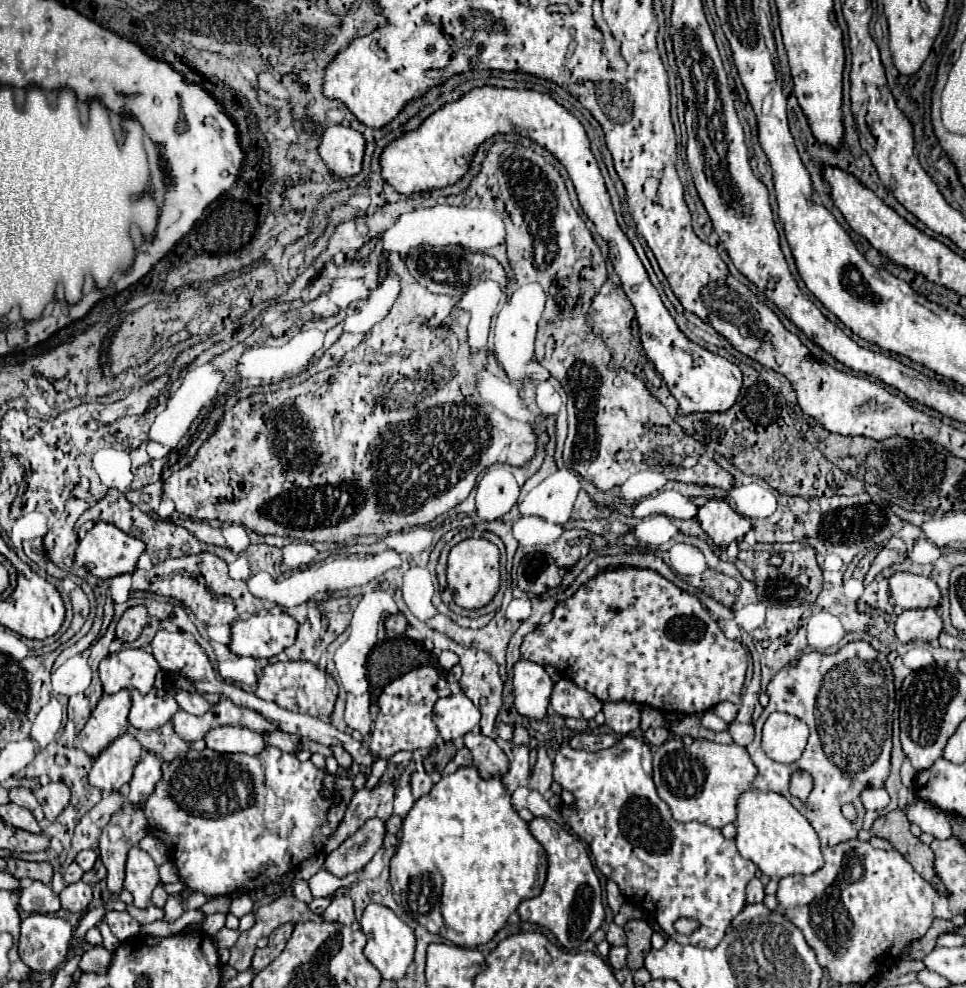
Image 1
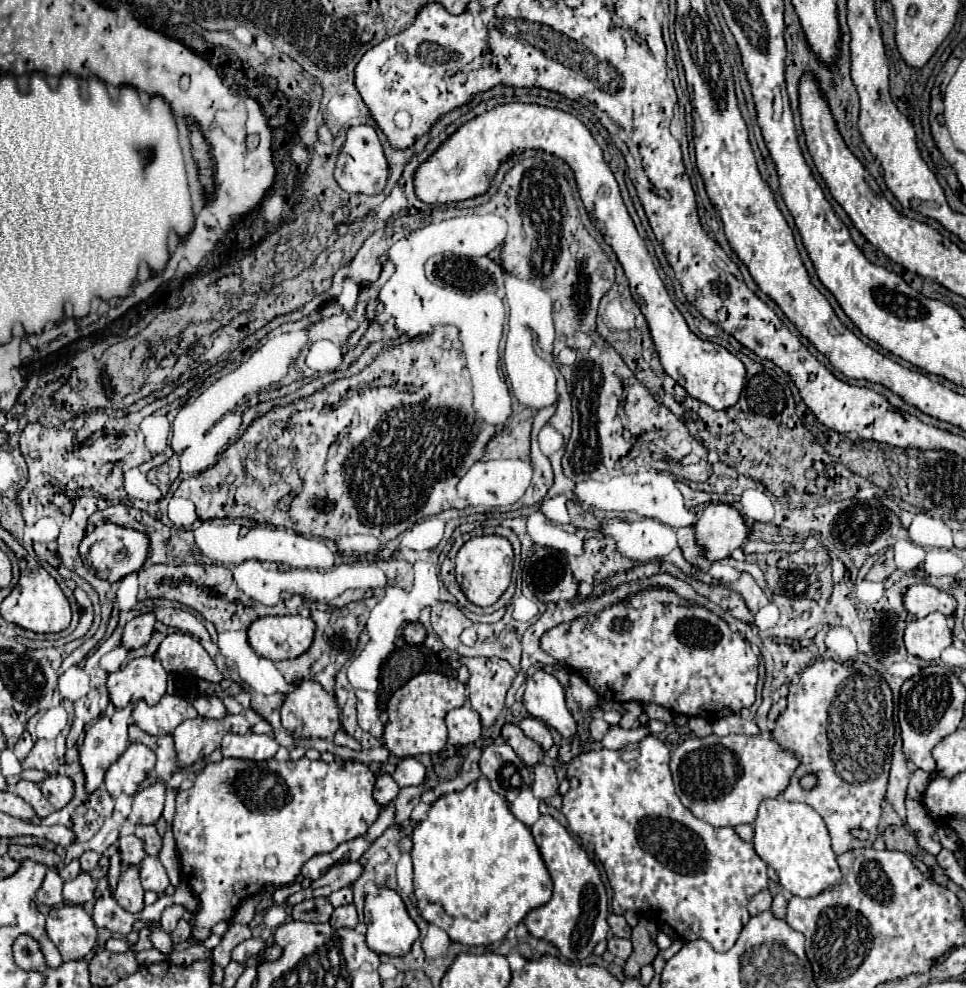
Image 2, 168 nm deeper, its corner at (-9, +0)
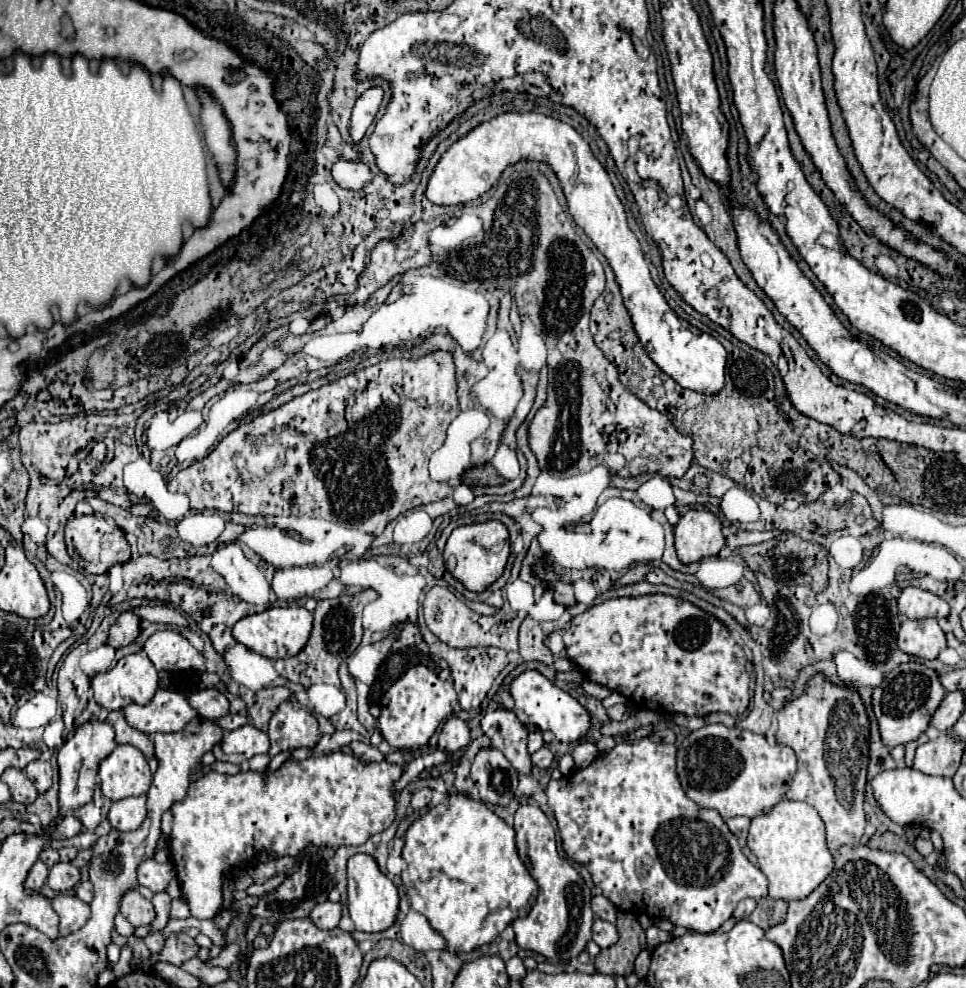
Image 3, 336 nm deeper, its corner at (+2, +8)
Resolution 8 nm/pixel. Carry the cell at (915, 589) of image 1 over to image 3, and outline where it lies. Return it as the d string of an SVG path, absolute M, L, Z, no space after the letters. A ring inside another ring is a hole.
M906 587L898 597L898 611L908 619L930 619L930 617L940 619L948 617L950 607L944 599L936 597L930 591L918 587Z

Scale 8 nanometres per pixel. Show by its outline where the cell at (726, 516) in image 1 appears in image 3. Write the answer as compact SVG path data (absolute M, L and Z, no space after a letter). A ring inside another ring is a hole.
M690 509L674 525L674 547L680 563L696 563L704 557L718 555L726 537L716 515L704 509Z

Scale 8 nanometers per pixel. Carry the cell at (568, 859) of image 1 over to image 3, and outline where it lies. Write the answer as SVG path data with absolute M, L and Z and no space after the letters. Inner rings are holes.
M524 803L518 807L514 815L514 831L520 859L526 863L530 875L540 887L530 915L512 923L516 943L518 947L540 953L554 963L568 963L570 959L578 957L592 939L594 913L590 909L590 887L582 881L580 873L558 853L554 827L538 805Z

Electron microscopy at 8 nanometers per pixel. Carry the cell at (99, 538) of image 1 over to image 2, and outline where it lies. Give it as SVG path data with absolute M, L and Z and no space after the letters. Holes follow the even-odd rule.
M105 523L97 527L95 531L87 533L79 545L81 559L85 567L91 567L91 571L105 581L121 581L129 573L135 573L143 567L149 551L149 537L145 533L139 533L135 529L127 529L115 523Z

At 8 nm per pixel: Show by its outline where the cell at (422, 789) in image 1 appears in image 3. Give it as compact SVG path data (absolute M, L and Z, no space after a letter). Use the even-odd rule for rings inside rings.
M420 789L420 791L416 791L414 795L412 795L412 807L418 811L418 809L422 809L426 803L430 803L430 789Z

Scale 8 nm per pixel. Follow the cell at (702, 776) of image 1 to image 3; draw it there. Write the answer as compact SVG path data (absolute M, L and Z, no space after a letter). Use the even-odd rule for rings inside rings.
M706 725L698 731L692 731L682 745L678 747L678 777L680 783L690 799L700 803L702 807L716 809L724 819L746 815L758 817L768 813L788 791L790 781L796 773L796 755L790 747L784 745L770 745L766 737L752 735L750 731L728 729L724 725Z

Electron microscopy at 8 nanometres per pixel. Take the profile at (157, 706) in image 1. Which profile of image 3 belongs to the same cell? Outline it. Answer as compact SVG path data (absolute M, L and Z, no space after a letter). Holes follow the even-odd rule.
M158 689L150 705L128 705L124 717L130 727L150 735L150 733L178 733L182 731L198 713L188 705L186 697L176 691Z

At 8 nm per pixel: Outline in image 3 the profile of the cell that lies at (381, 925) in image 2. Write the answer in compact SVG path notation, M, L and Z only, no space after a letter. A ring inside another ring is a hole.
M356 853L348 859L348 909L356 931L384 931L398 913L396 885L378 869L378 863L368 853Z

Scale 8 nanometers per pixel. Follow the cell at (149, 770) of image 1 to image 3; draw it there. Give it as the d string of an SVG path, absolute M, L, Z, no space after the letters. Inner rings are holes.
M126 797L112 803L108 821L116 831L136 831L146 817L146 797Z

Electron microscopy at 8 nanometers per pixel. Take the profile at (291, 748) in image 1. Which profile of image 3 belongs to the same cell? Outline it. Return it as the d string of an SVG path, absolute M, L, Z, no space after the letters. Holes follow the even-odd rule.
M224 715L224 717L220 717L220 719L216 721L216 725L218 725L220 729L224 729L224 731L238 729L238 727L242 727L244 723L246 723L246 717L242 717L242 715Z

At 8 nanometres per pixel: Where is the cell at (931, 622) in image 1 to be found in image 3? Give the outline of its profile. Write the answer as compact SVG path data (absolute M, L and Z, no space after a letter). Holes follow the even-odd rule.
M906 619L898 633L898 647L914 657L936 659L946 649L946 633L938 627L936 619Z

